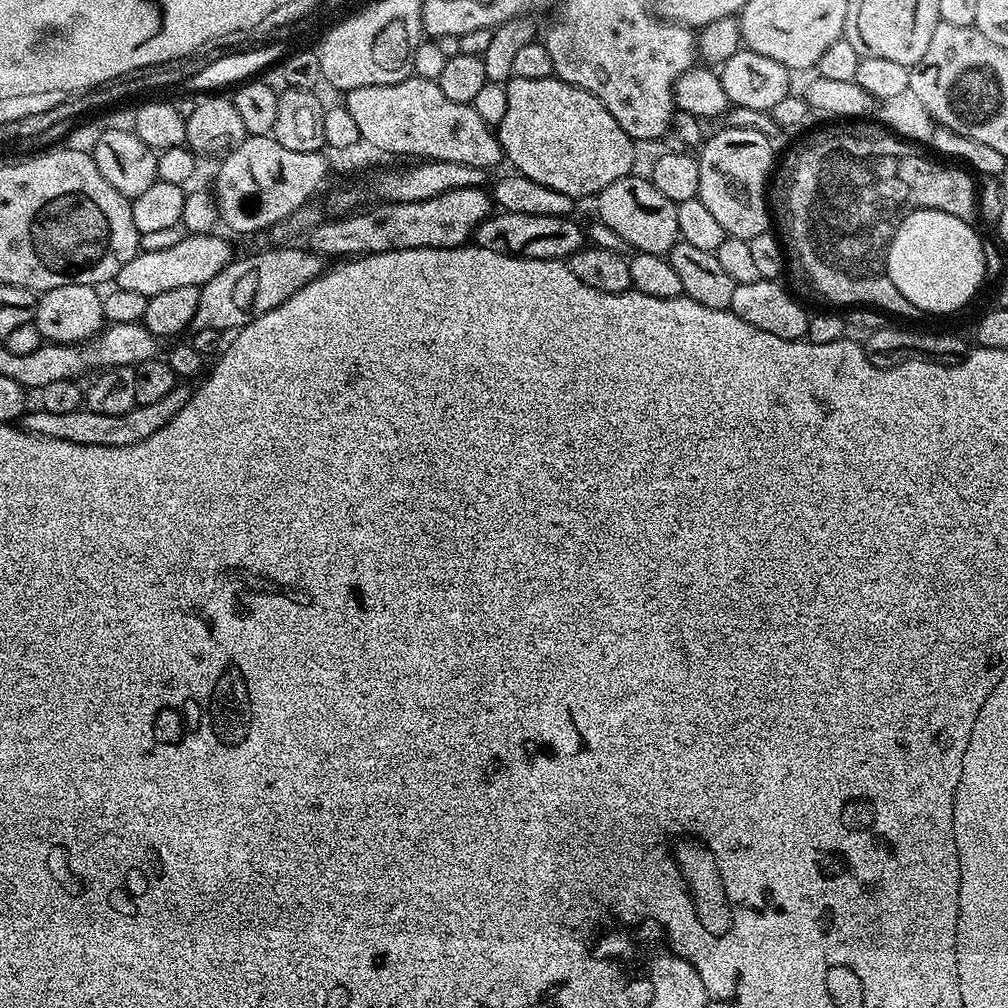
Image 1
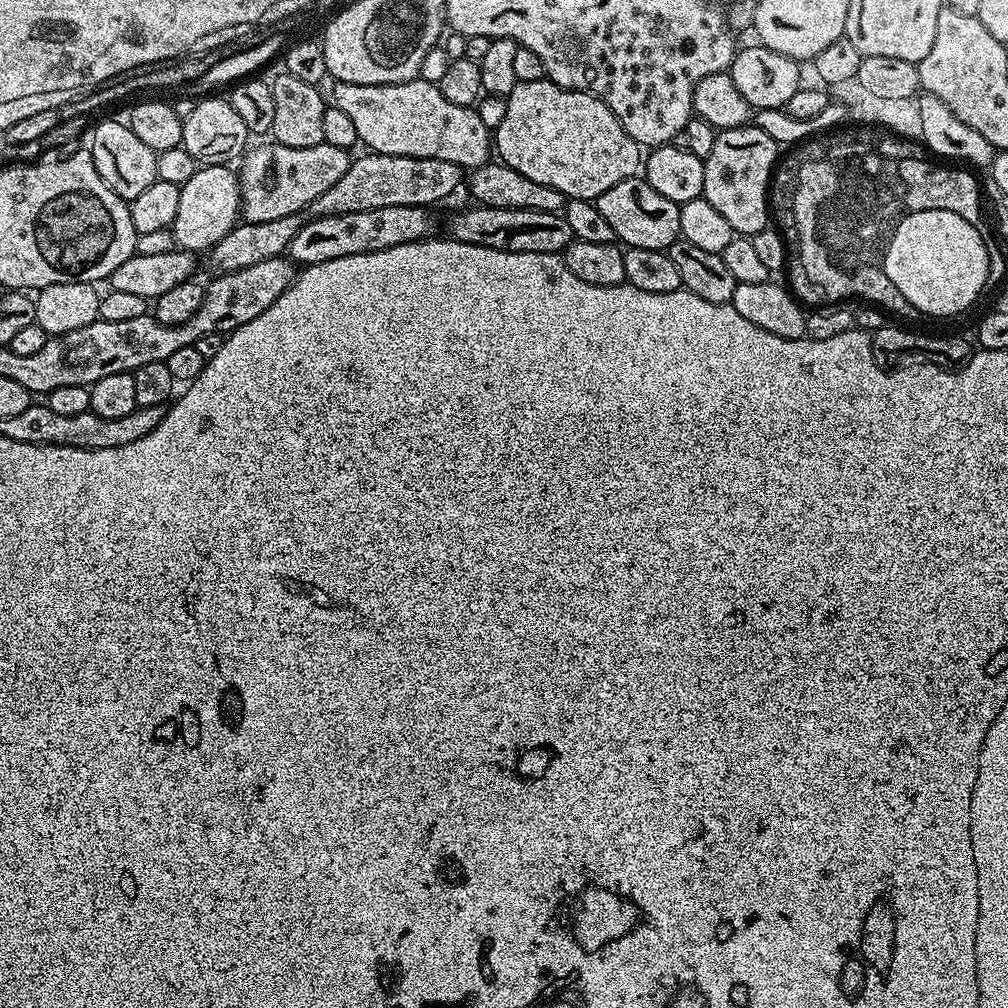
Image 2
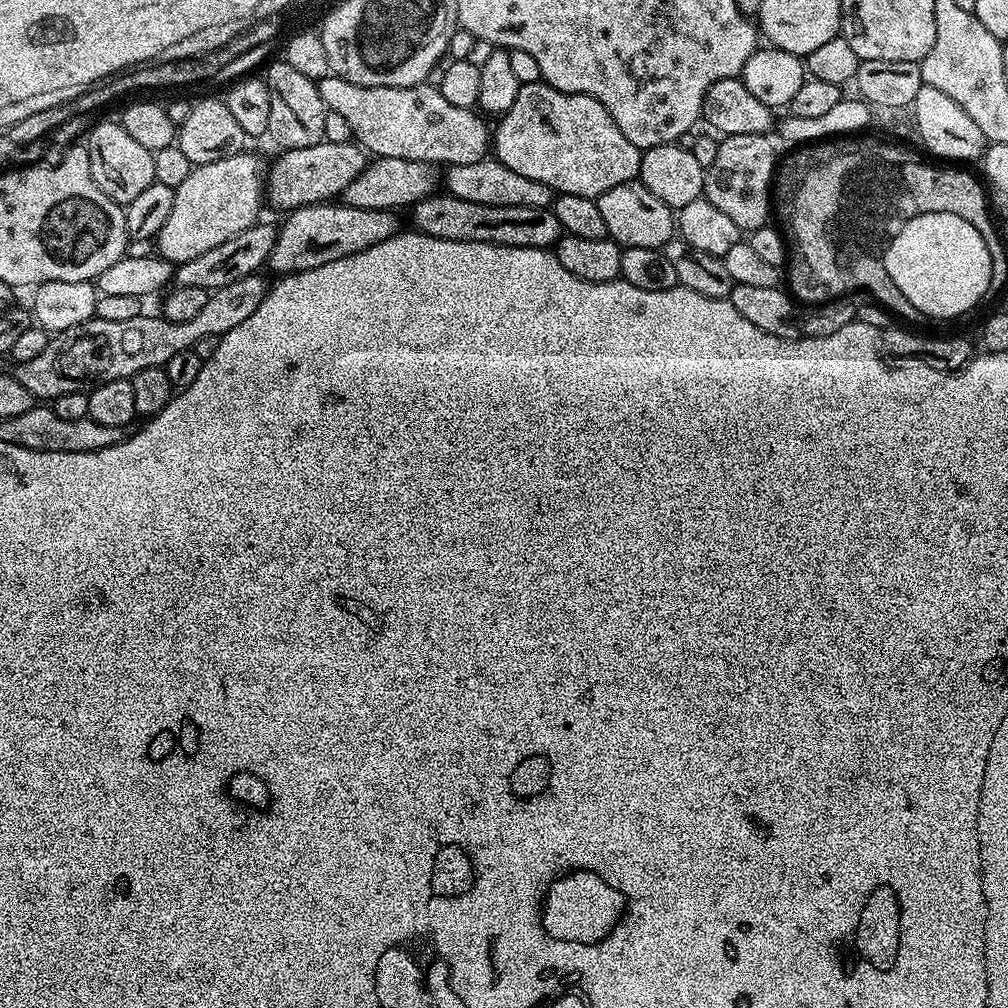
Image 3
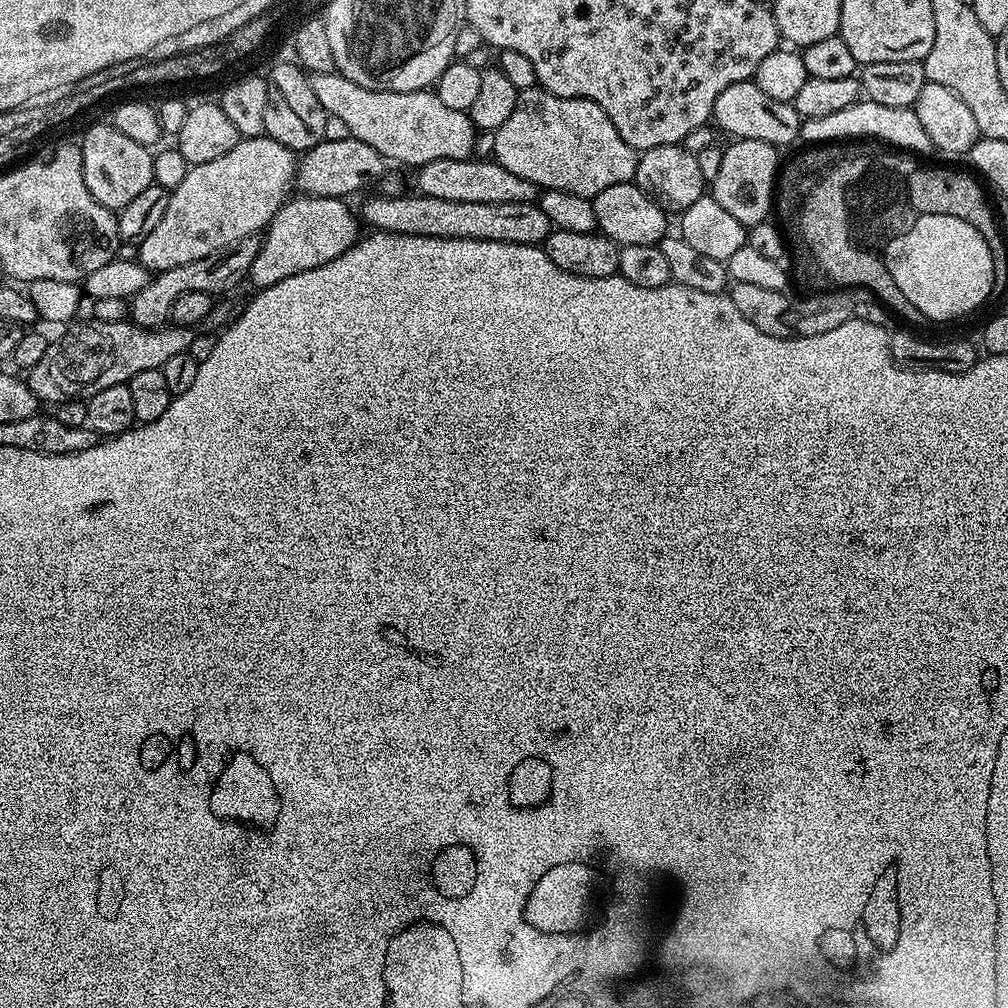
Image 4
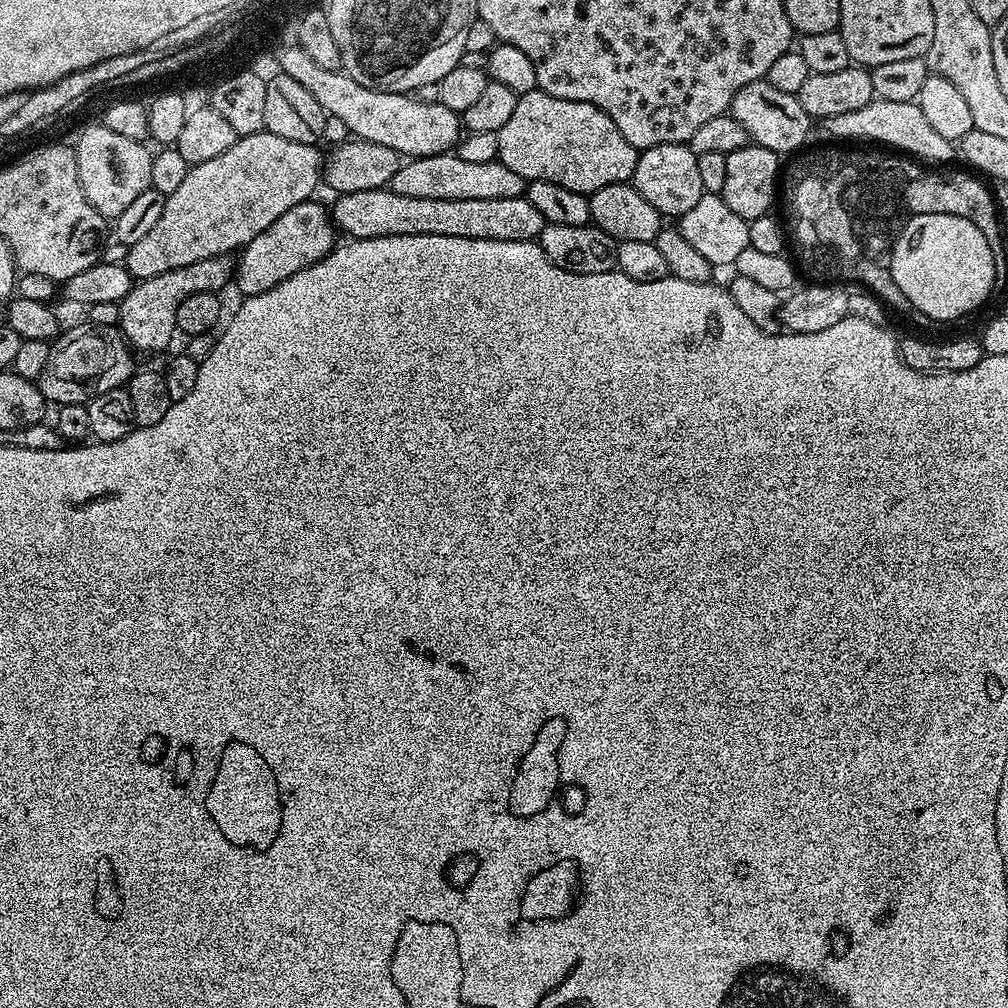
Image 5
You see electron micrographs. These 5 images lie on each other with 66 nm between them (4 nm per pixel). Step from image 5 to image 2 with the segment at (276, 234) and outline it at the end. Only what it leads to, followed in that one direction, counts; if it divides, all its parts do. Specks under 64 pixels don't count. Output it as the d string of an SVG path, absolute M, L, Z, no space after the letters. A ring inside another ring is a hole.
M378 206L378 210L358 210L358 214L334 214L326 218L311 220L304 224L294 240L290 242L287 255L297 265L307 266L330 262L330 258L346 258L350 254L370 254L374 250L390 250L390 246L402 246L415 240L422 240L433 235L432 216L428 208L418 206Z

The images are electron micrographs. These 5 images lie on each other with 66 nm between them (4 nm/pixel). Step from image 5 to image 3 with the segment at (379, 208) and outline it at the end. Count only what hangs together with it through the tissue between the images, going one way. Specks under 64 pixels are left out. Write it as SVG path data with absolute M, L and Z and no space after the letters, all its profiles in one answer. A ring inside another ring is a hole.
M433 194L413 205L413 227L424 235L454 242L501 244L511 248L551 249L559 241L562 229L551 208L534 206L482 206L449 194Z

